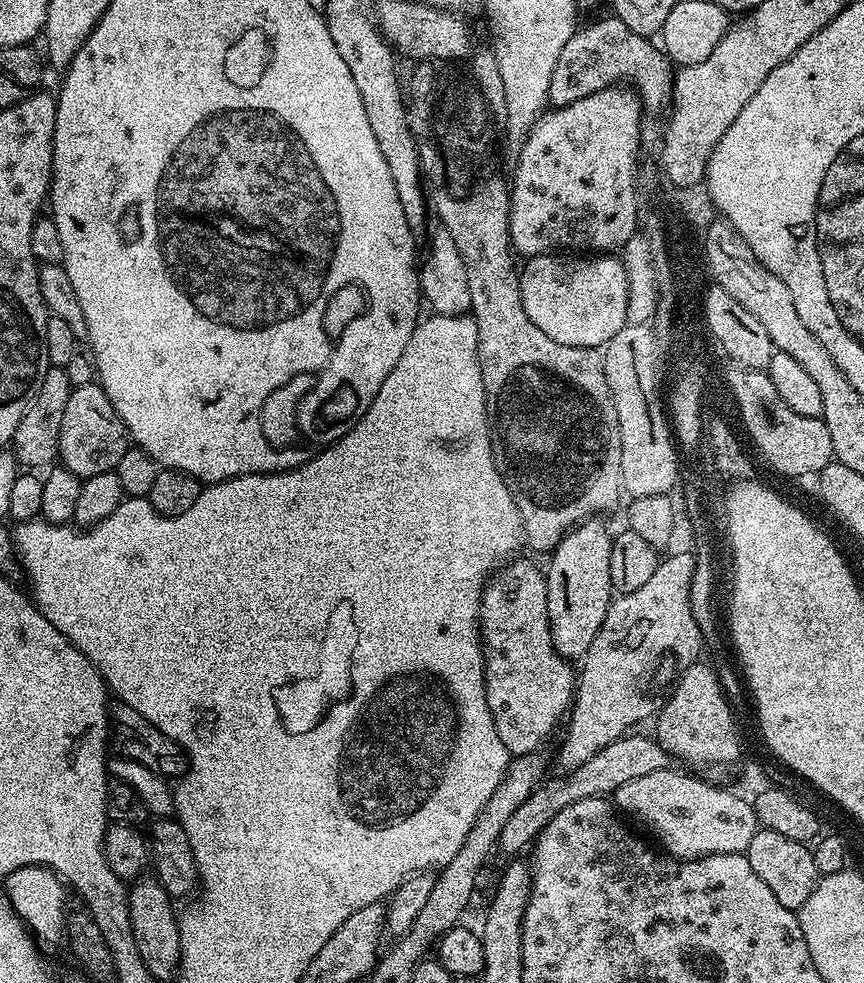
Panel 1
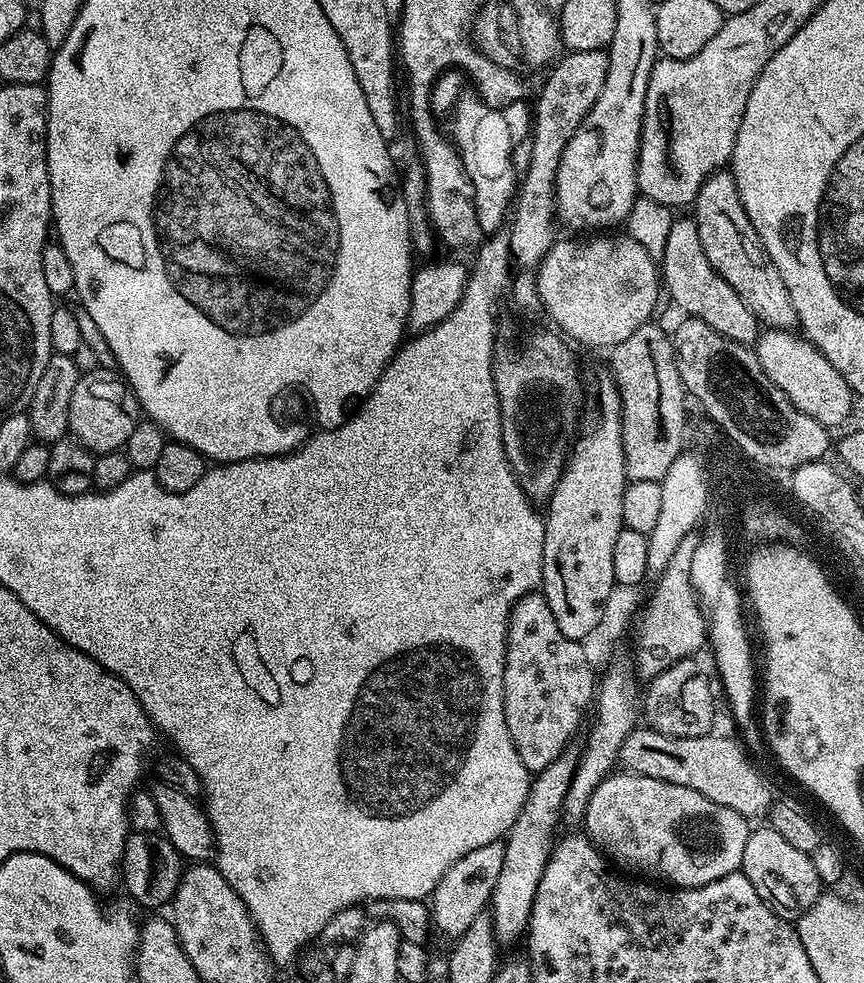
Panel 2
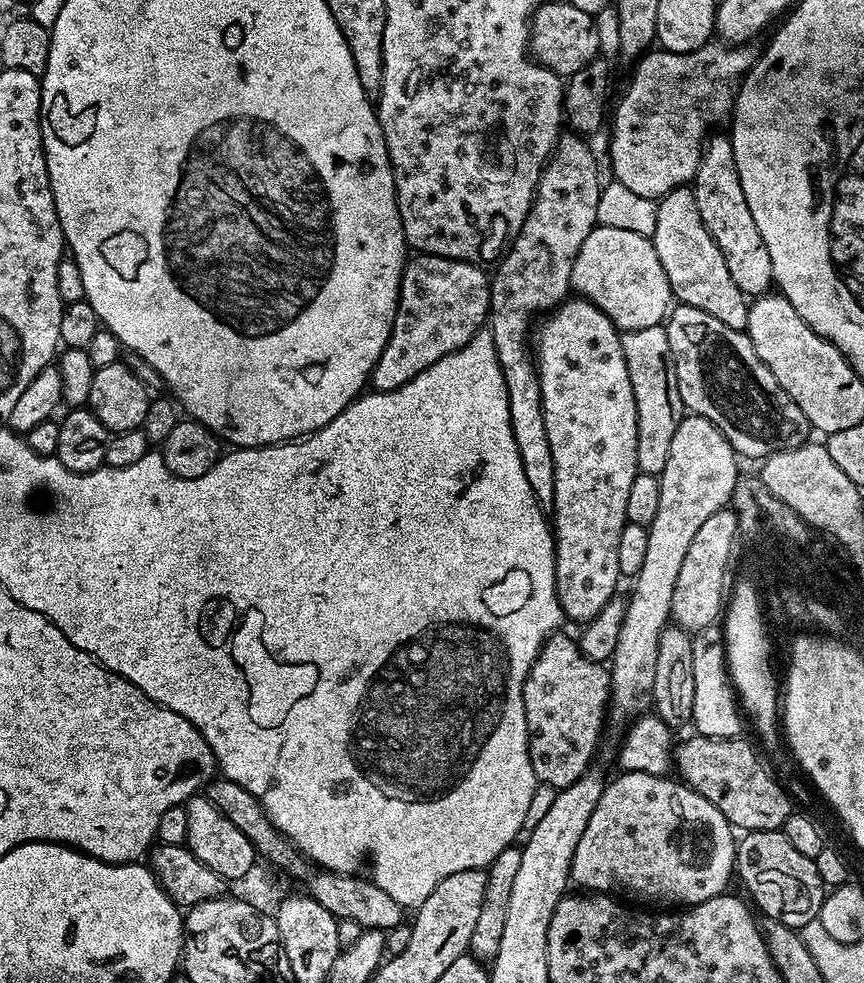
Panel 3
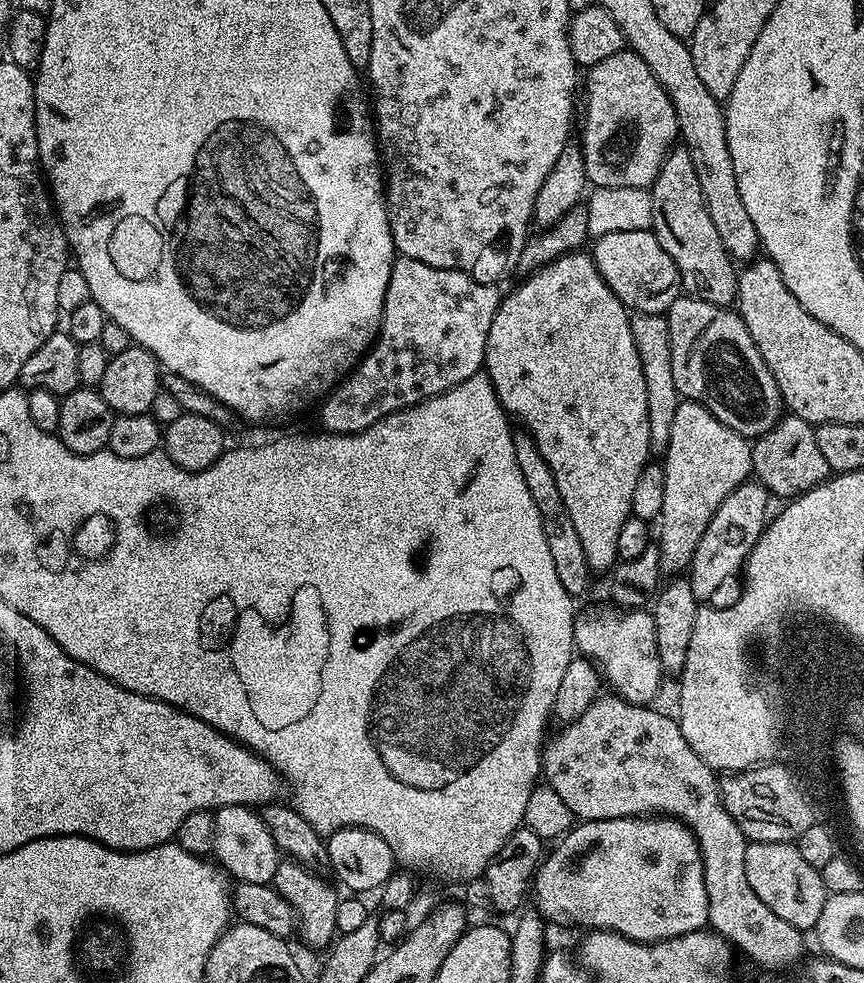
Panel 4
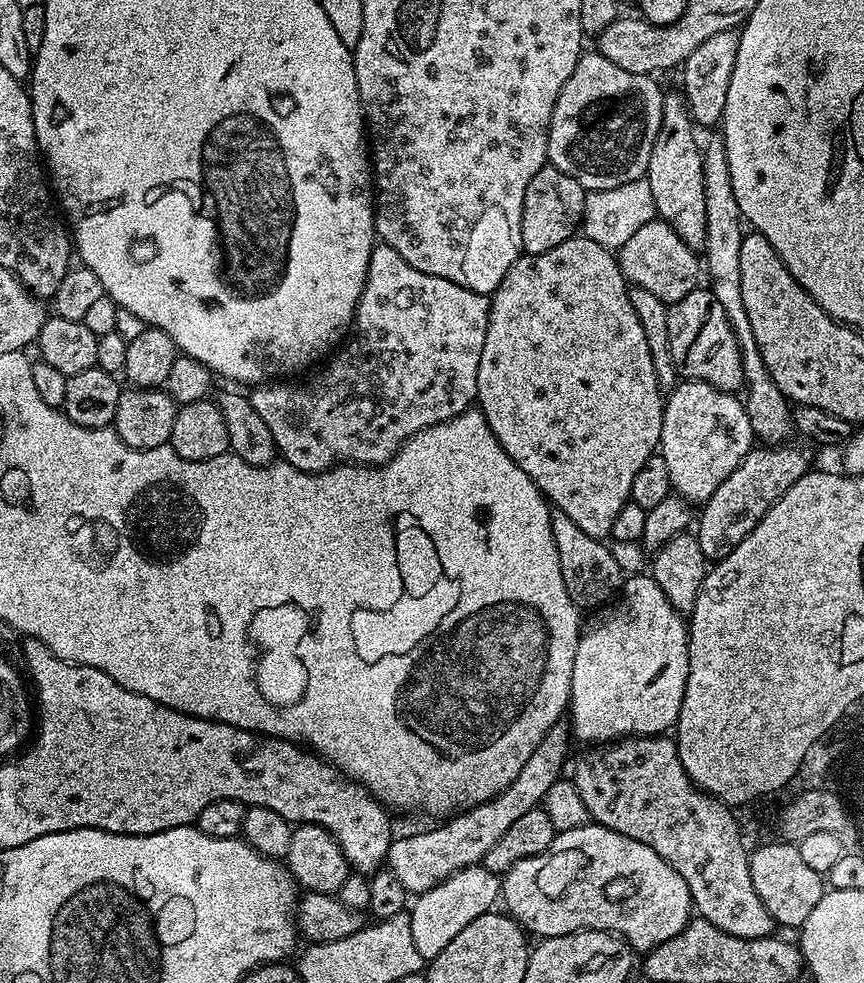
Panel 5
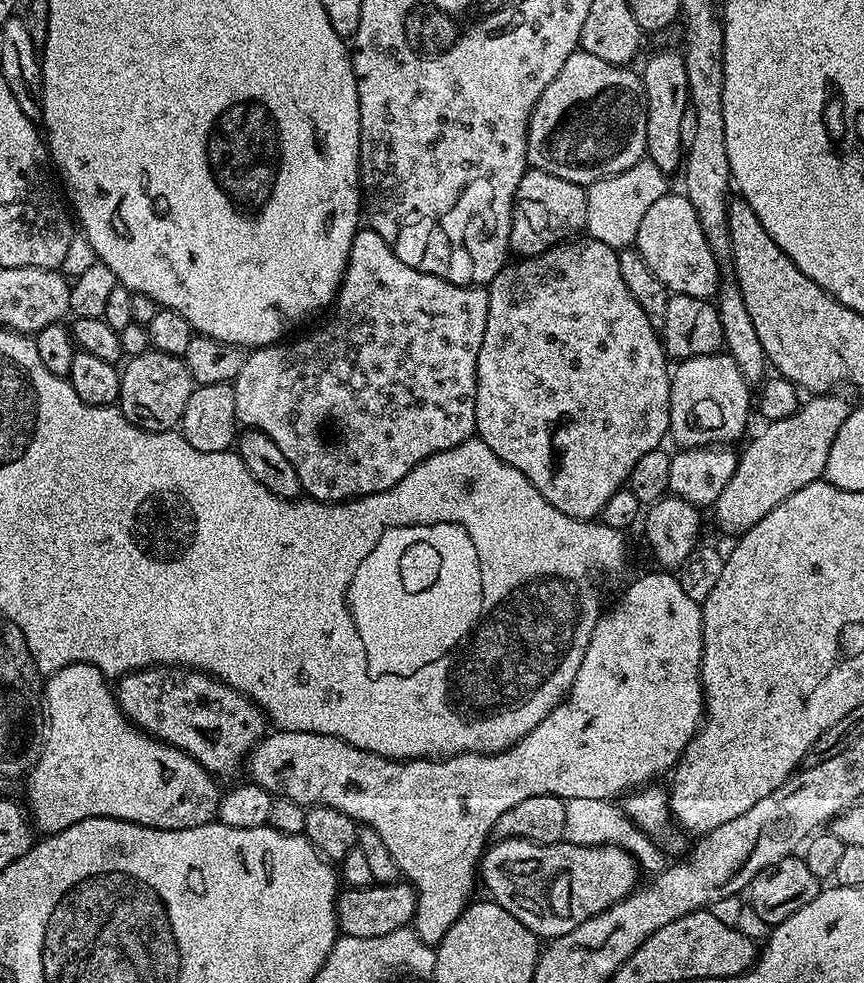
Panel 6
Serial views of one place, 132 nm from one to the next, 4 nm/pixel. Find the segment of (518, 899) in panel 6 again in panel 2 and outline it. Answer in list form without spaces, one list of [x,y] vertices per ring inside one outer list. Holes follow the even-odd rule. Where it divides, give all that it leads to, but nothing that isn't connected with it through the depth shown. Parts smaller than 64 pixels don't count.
[[[620,770],[607,776],[598,790],[590,794],[582,827],[588,839],[605,857],[611,858],[614,864],[616,859],[617,869],[674,888],[697,888],[718,882],[718,878],[726,878],[726,874],[731,872],[740,871],[750,820],[738,814],[738,810],[730,810],[730,806],[710,802],[710,798],[698,794],[698,790],[690,790],[690,786],[674,786],[674,782],[662,782],[658,778],[637,776],[631,770]]]

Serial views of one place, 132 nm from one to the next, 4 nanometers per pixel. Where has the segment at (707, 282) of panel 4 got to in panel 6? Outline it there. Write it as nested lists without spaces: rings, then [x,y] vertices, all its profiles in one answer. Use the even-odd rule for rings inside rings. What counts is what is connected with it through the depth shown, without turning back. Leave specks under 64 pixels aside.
[[[679,51],[656,52],[644,64],[642,71],[648,117],[646,118],[646,156],[665,174],[679,169],[686,146],[682,142],[682,114],[690,107],[686,62]]]

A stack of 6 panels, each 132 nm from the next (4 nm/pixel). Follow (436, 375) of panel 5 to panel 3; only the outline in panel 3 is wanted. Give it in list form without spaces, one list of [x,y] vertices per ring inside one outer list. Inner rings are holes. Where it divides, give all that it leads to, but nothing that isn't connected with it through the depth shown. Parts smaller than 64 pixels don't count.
[[[416,254],[413,257],[413,260],[411,257],[404,265],[396,317],[392,333],[386,342],[386,350],[382,350],[382,358],[378,358],[372,371],[370,384],[377,392],[389,392],[410,382],[410,378],[422,374],[422,370],[446,358],[446,354],[466,346],[466,342],[470,342],[470,338],[474,338],[474,334],[485,327],[488,319],[492,286],[489,273],[487,271],[484,273],[479,268],[481,266],[479,263],[423,254]]]

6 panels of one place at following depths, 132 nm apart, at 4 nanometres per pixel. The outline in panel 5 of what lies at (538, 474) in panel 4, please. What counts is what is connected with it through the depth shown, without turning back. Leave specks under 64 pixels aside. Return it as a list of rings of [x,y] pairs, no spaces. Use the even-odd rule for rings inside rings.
[[[553,511],[550,530],[554,534],[554,546],[558,546],[558,566],[562,570],[562,582],[566,582],[566,594],[581,610],[596,610],[609,603],[622,587],[620,564],[616,556],[597,537],[586,534],[566,514]]]

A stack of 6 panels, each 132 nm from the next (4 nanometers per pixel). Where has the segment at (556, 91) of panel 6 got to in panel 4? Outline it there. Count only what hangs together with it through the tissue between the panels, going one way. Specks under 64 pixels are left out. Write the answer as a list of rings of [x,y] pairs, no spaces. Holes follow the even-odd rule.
[[[631,50],[610,54],[610,58],[602,58],[602,62],[591,65],[587,72],[588,81],[582,84],[584,121],[578,124],[578,147],[580,157],[584,159],[589,185],[596,188],[634,186],[651,189],[662,162],[678,140],[676,115],[670,98],[662,90],[658,78],[654,78],[650,66],[646,66],[646,62],[642,62],[642,58]]]

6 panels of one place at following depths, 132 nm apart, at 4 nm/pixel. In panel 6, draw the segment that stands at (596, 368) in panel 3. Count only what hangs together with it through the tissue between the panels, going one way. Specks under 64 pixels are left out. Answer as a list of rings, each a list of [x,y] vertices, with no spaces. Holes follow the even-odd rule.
[[[572,238],[563,244],[555,244],[537,256],[526,256],[513,262],[505,263],[504,268],[487,285],[488,313],[486,314],[486,334],[482,334],[482,346],[478,350],[478,366],[476,367],[476,430],[475,435],[502,462],[514,466],[525,478],[554,506],[554,510],[562,510],[570,518],[578,518],[589,522],[599,517],[601,510],[614,498],[620,488],[627,485],[630,470],[634,470],[638,458],[642,454],[650,454],[650,450],[661,447],[669,435],[670,426],[670,375],[669,357],[662,343],[661,333],[646,318],[642,306],[634,302],[626,282],[622,282],[622,270],[618,270],[617,249],[606,246],[606,242],[598,242],[591,238]]]

